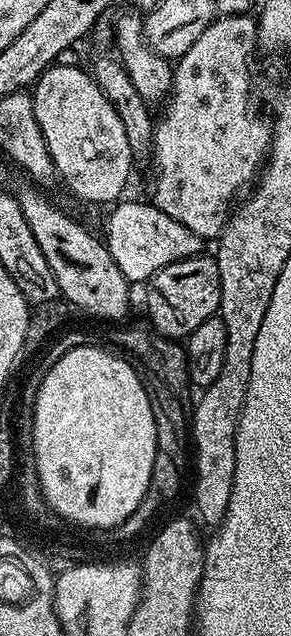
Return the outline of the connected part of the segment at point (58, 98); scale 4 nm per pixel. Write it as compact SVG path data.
M64 63L44 69L31 89L34 118L65 186L80 200L111 205L125 195L124 187L132 176L130 144L118 114L92 76Z

